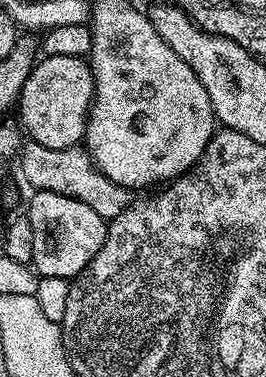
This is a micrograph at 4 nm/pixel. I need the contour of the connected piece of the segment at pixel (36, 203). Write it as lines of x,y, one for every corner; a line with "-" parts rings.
36,191
28,201
26,216
34,227
34,255
32,265
40,277
58,276
74,279
98,255
108,234
108,222
94,207
66,195
50,191

